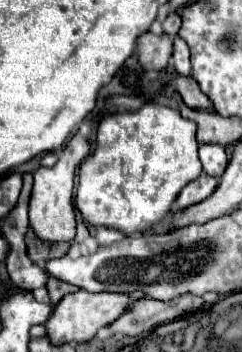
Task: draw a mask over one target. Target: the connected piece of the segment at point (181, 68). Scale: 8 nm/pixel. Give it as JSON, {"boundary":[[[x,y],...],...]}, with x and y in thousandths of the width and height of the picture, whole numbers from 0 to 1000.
{"boundary":[[[727,105],[719,111],[719,156],[711,156],[711,173],[719,173],[719,190],[744,213],[785,213],[793,202],[793,185],[785,185],[785,139],[777,128]]]}

